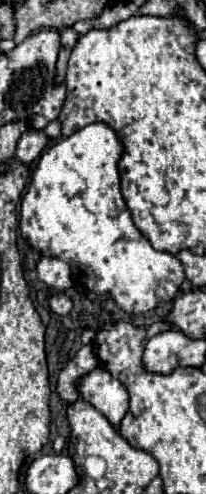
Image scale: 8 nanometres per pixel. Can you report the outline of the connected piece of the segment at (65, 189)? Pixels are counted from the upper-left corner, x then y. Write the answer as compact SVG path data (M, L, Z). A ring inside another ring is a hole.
M102 122L90 124L48 148L40 156L40 162L32 174L30 188L22 198L20 232L22 238L44 256L54 256L68 262L74 282L84 290L90 290L94 294L110 294L124 312L144 314L148 310L154 310L162 302L174 300L180 284L184 282L184 270L172 254L154 250L134 226L130 210L120 194L120 154L122 144L118 136L110 126Z

